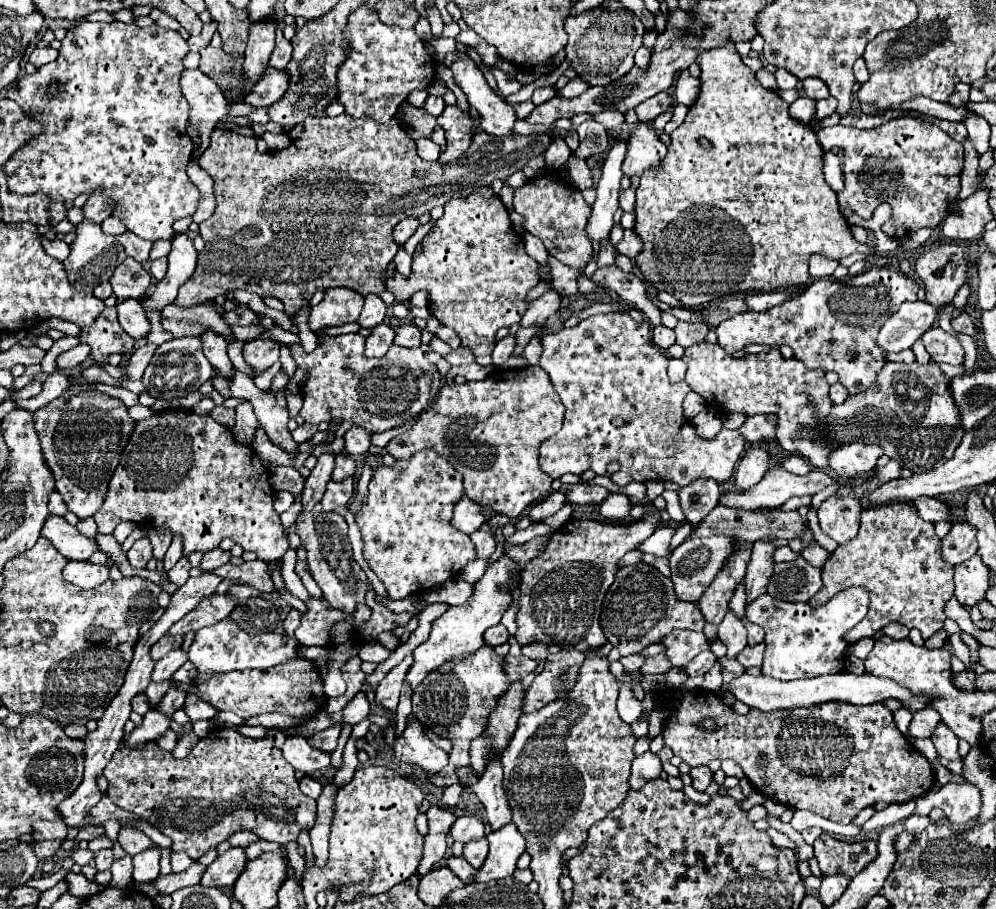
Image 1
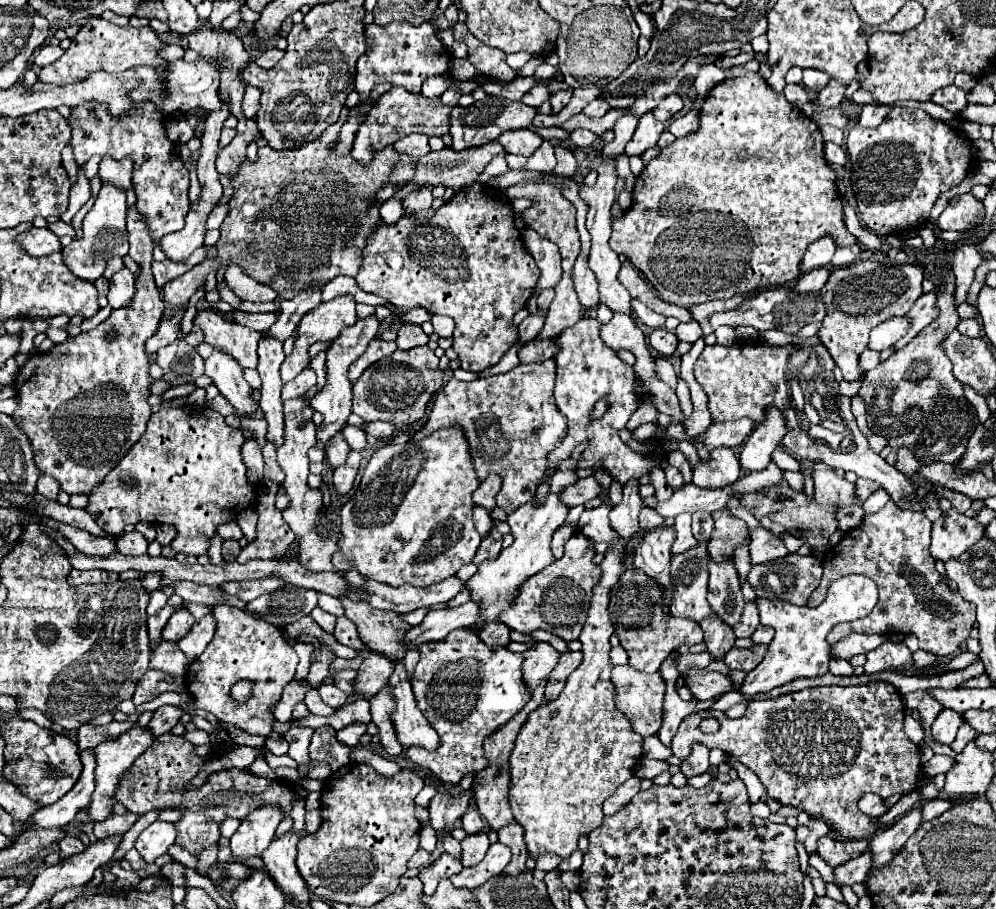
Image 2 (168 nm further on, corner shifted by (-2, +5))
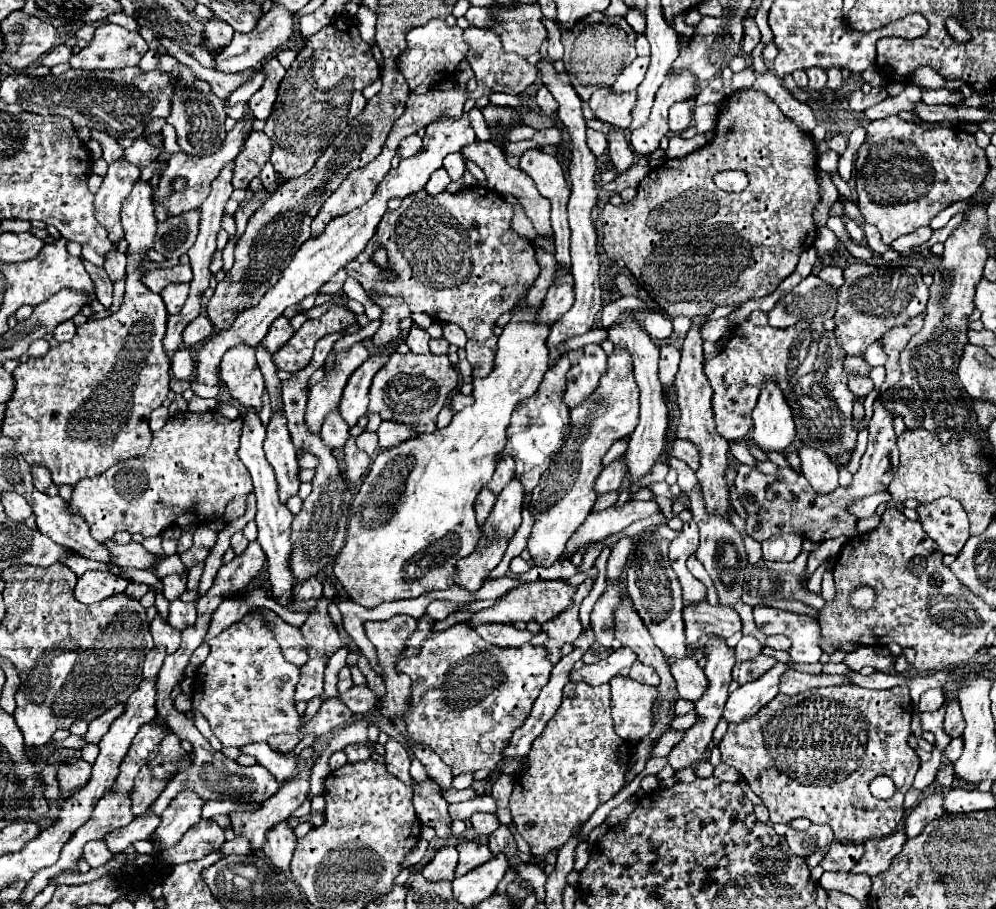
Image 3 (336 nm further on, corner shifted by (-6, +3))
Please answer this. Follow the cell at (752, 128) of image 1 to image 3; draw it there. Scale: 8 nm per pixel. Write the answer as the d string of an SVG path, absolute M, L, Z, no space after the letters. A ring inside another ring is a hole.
M742 89L732 93L730 97L726 97L722 101L718 119L716 119L716 127L714 127L714 139L710 143L706 143L704 147L700 147L694 153L688 153L686 157L680 159L668 159L664 161L660 167L652 169L638 185L638 193L634 197L632 203L622 203L618 207L614 207L612 203L606 203L602 207L600 213L600 221L602 221L602 247L606 251L606 255L612 261L622 259L626 263L626 267L632 271L632 275L636 277L636 281L650 293L650 297L660 305L660 309L664 309L670 315L686 315L686 317L694 317L694 315L708 315L712 313L716 307L720 305L740 305L752 297L764 297L768 293L772 293L780 281L784 281L790 273L794 273L798 257L802 251L810 249L814 239L818 237L818 227L814 223L814 209L820 203L820 183L818 183L818 151L816 151L816 143L812 139L810 133L802 131L800 127L794 127L794 123L790 123L790 119L786 119L782 115L782 111L778 111L778 105L770 99L766 99L766 95L762 95L760 91L754 89ZM724 169L740 169L748 175L750 183L744 191L740 193L728 193L722 191L714 185L714 175L718 171Z

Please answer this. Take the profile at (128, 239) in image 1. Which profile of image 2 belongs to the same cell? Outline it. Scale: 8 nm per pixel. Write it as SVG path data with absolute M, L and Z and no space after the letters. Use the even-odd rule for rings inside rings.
M136 207L128 209L126 225L130 243L128 255L140 265L132 303L114 309L110 317L96 329L86 333L82 331L76 337L68 337L64 343L54 345L46 353L34 353L28 363L20 367L18 377L14 381L18 407L12 413L12 419L16 419L22 431L32 439L34 461L38 469L42 473L52 475L68 495L88 495L90 489L94 489L106 477L106 473L110 473L118 465L118 461L128 453L128 449L142 437L150 419L150 405L146 399L150 397L150 385L154 383L154 379L150 377L150 359L144 349L144 343L158 331L166 305L160 299L160 289L154 285L154 277L150 271L154 241L150 237L146 221L140 217ZM110 329L116 331L114 339L108 337Z

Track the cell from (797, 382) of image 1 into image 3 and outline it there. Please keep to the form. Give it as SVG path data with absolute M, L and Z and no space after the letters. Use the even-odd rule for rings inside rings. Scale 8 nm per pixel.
M754 311L748 321L744 321L742 325L734 329L722 353L704 363L706 377L710 379L714 389L714 419L716 419L718 433L728 441L744 439L752 429L752 409L756 407L758 395L762 391L762 383L766 383L766 379L774 379L774 383L778 383L786 401L790 403L792 411L800 413L802 445L824 451L832 459L832 463L836 463L838 457L844 453L854 453L856 437L858 437L858 433L852 429L854 395L846 385L848 377L842 369L842 363L844 363L844 351L836 345L834 331L828 331L822 325L812 325L812 323L800 323L786 329L774 329L768 325L766 313Z

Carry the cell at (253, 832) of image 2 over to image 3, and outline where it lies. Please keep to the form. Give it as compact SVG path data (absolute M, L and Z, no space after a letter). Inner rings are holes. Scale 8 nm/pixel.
M308 769L296 773L284 787L278 789L276 795L266 799L266 803L260 803L256 811L230 813L234 833L238 837L246 837L252 851L262 849L266 843L266 831L286 821L306 799L310 791L308 777L310 777Z

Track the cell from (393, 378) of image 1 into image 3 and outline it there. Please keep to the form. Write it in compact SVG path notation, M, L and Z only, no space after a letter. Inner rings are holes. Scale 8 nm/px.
M392 353L388 363L372 379L368 413L378 413L382 419L404 423L416 433L432 433L436 429L436 415L446 405L448 393L454 391L456 385L458 373L448 361L448 355Z

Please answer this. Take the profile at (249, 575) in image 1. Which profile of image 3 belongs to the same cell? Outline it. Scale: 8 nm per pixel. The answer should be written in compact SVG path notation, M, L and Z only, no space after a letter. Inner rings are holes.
M200 525L196 529L196 533L194 533L194 545L204 547L208 551L212 551L212 547L216 545L216 541L218 541L218 533L214 529L210 529L208 525Z

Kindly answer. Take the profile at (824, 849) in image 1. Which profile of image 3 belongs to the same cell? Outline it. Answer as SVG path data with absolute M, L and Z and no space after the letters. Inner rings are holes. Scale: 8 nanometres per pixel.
M832 841L830 851L826 853L820 865L824 867L824 871L850 871L858 863L862 853L864 853L864 845Z

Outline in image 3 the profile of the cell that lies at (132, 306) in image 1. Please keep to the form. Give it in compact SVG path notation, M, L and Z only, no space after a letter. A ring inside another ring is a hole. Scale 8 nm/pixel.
M110 251L106 255L106 263L104 263L104 269L108 273L108 277L116 283L120 279L124 279L126 275L126 255L120 253L120 251Z

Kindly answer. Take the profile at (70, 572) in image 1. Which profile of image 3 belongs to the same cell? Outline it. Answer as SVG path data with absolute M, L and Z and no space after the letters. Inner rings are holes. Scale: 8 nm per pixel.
M86 571L82 577L78 577L74 597L80 603L92 605L108 595L122 593L128 585L128 579L118 577L110 571Z

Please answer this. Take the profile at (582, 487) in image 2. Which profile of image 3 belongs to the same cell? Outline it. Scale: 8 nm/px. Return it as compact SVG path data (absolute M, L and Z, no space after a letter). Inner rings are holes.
M620 457L618 461L614 461L610 467L606 467L602 471L602 475L598 477L598 483L594 483L598 495L604 495L608 491L618 491L622 487L622 481L626 477L626 463Z

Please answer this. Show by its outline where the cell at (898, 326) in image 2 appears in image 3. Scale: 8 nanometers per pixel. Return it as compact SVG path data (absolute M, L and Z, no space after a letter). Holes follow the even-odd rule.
M874 341L874 343L866 349L864 359L866 359L872 367L884 365L884 363L886 363L886 351L882 351L882 343L880 343L880 341Z

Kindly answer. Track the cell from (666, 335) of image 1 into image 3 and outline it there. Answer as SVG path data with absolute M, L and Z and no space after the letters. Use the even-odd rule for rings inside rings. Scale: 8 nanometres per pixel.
M662 345L660 347L660 381L664 389L670 389L674 385L674 375L678 371L680 363L680 351L674 345Z

